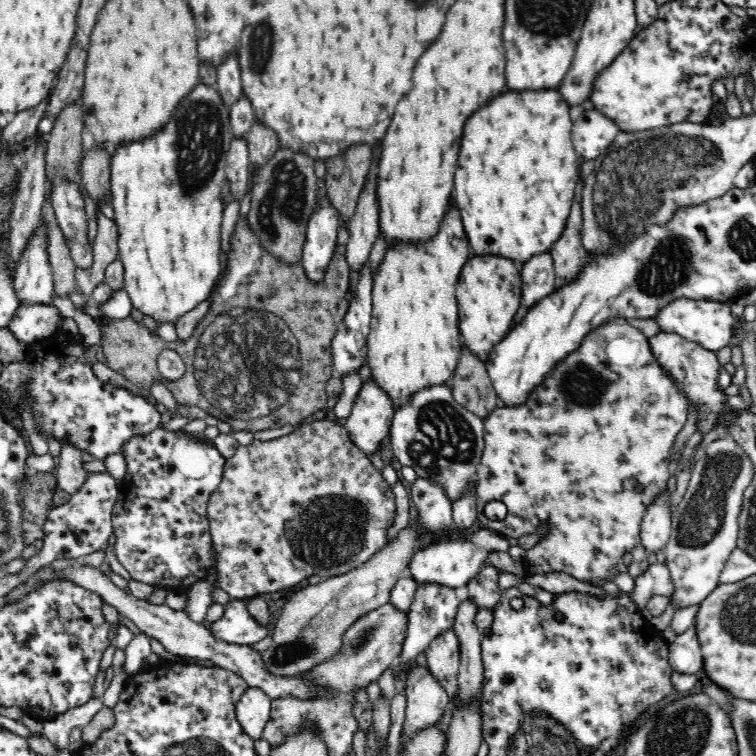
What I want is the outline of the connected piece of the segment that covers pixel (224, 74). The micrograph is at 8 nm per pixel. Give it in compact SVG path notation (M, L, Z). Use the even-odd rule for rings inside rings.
M230 53L225 56L224 62L216 68L216 72L218 72L218 84L216 86L218 86L220 98L226 103L226 107L230 108L243 93L237 53Z

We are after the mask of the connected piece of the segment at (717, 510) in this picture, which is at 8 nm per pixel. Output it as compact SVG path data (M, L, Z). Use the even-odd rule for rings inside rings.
M732 438L718 439L706 446L704 456L695 463L691 470L688 490L678 503L676 512L671 514L671 535L664 548L666 565L670 569L672 579L672 596L677 602L678 609L701 603L718 585L720 574L729 554L737 547L739 534L738 518L742 510L744 490L750 486L754 476L752 459L746 455L740 444Z

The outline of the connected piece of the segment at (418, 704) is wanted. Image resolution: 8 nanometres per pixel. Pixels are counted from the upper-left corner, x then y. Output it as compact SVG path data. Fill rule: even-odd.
M418 664L405 670L405 692L407 706L402 738L412 738L420 730L438 726L445 706L452 699L430 669Z

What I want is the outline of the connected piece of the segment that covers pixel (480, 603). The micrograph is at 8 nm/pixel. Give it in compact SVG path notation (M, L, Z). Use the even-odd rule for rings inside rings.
M483 566L480 572L468 582L466 599L474 601L478 608L494 608L504 594L504 590L498 586L499 576L500 571L495 566Z

